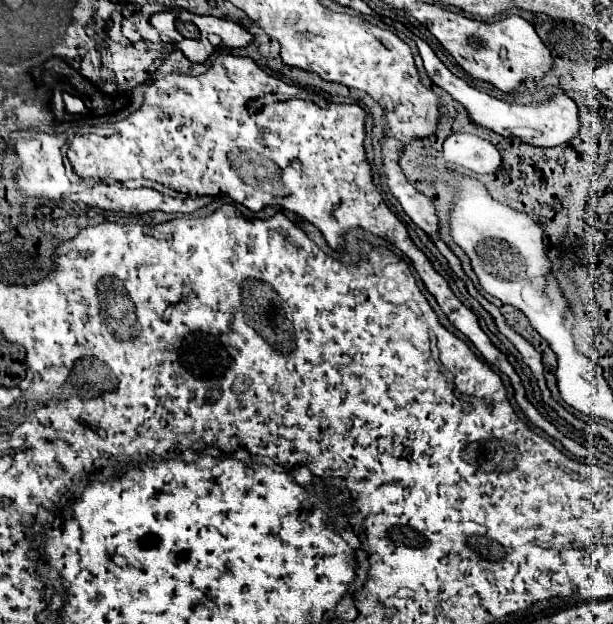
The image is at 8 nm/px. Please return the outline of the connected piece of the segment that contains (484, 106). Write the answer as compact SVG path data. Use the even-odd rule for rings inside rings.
M381 17L381 20L387 24L396 27L404 27L403 32L415 41L421 58L423 58L423 64L425 64L425 70L431 78L433 84L437 84L439 88L443 88L445 92L449 92L457 102L461 102L469 116L473 118L475 124L483 126L483 128L489 128L501 136L513 136L513 138L519 138L527 144L533 144L533 146L561 146L565 142L569 142L577 130L579 130L579 110L577 110L577 104L565 96L565 94L557 94L553 96L551 100L547 100L545 104L525 104L525 106L517 106L517 104L509 104L509 102L503 102L503 100L497 100L473 86L469 86L465 80L457 78L437 56L435 52L431 50L429 44L425 44L423 40L419 40L419 37L412 34L408 28L399 21L391 20L386 17ZM521 128L531 128L531 130L521 130Z

